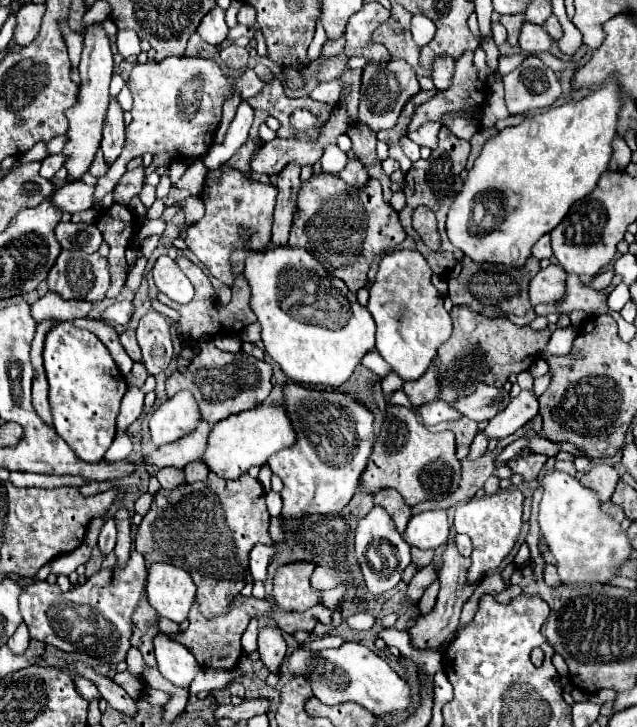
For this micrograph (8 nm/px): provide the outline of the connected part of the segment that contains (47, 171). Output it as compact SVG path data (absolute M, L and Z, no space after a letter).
M59 153L59 155L51 155L51 157L45 157L45 159L41 161L41 171L39 171L39 175L45 177L45 179L53 179L55 173L63 167L63 161L65 161L65 157L63 157L61 153Z

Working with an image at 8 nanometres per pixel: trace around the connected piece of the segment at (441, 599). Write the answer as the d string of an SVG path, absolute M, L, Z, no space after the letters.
M449 543L445 547L445 553L443 553L443 567L439 571L439 583L441 583L441 589L439 589L439 595L437 595L437 603L433 607L433 611L429 615L421 615L415 625L409 629L411 633L411 641L413 645L417 645L419 649L433 649L433 651L439 651L439 645L449 639L453 635L453 631L457 629L459 625L459 615L461 615L461 607L465 605L465 601L471 597L471 593L477 589L477 585L469 585L465 575L467 575L467 569L469 569L469 557L463 557L457 553L455 545Z

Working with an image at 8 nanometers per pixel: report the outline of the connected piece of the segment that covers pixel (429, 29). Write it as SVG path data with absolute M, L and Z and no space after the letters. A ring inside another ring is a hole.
M415 15L411 19L411 33L413 33L413 39L415 39L415 43L419 47L427 45L435 37L435 31L437 31L437 27L435 27L435 23L429 17Z

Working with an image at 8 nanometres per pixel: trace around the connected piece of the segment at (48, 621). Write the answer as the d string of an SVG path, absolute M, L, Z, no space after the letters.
M131 551L123 567L101 569L93 573L85 585L71 591L61 591L57 585L35 579L19 595L19 611L33 639L41 639L65 653L87 653L103 663L119 665L131 647L131 615L145 589L145 577L143 555Z

